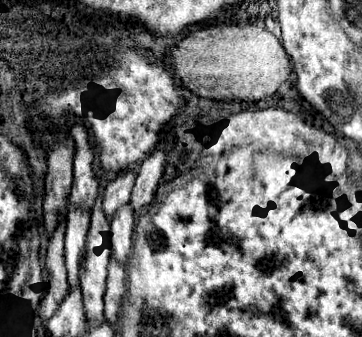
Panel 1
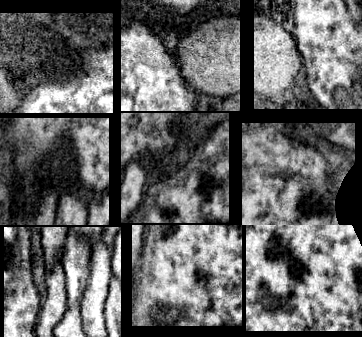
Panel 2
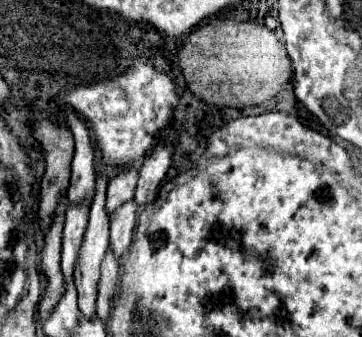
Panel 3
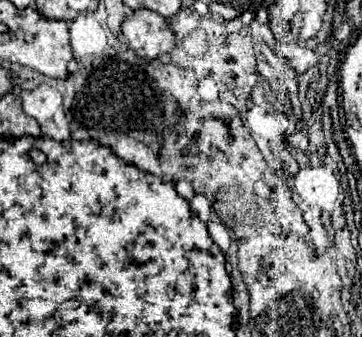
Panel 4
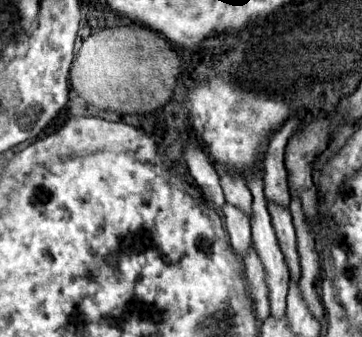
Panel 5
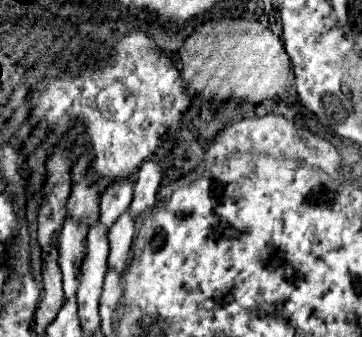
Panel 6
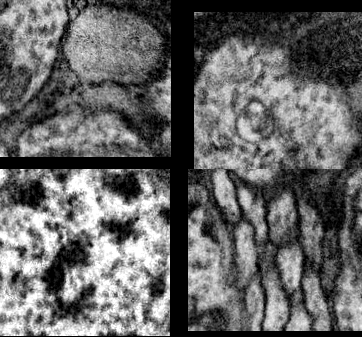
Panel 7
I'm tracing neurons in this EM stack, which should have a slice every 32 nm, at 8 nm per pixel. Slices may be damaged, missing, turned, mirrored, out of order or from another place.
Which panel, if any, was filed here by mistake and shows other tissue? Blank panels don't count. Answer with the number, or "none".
4

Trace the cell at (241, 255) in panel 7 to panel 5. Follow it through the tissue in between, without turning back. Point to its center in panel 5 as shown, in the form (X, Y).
(236, 221)

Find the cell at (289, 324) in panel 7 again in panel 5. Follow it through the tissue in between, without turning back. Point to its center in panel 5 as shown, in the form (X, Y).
(303, 323)

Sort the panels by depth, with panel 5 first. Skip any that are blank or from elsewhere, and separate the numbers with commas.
5, 3, 1, 6, 2, 7

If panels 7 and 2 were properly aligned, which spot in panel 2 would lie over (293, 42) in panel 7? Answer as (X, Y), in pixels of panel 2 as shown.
(71, 41)

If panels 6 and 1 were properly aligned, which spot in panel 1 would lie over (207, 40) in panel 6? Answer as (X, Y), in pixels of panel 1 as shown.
(202, 45)

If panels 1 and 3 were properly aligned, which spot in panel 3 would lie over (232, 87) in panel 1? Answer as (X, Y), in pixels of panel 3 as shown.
(235, 89)

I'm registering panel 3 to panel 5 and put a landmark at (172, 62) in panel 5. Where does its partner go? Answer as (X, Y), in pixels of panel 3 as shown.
(185, 56)

